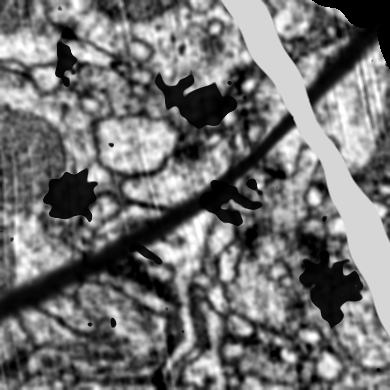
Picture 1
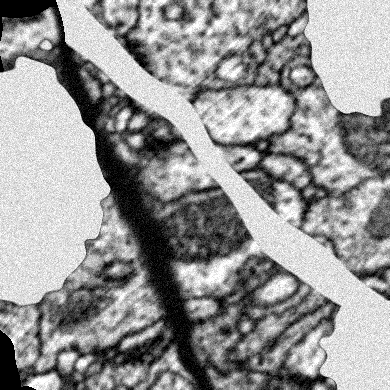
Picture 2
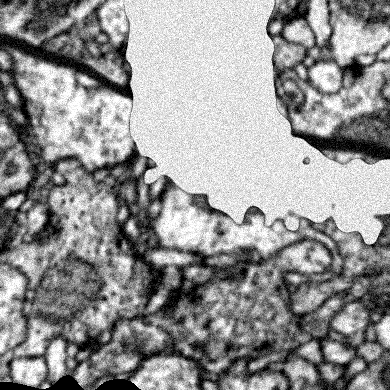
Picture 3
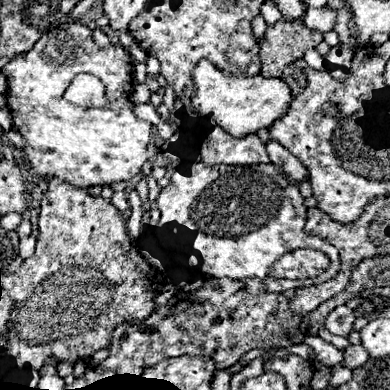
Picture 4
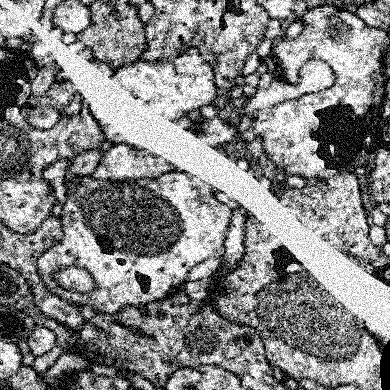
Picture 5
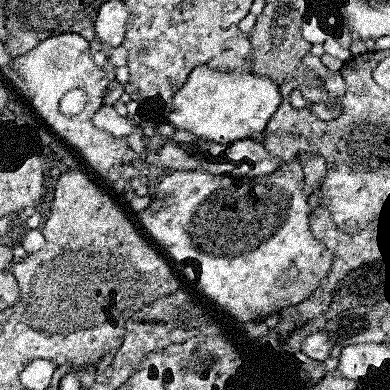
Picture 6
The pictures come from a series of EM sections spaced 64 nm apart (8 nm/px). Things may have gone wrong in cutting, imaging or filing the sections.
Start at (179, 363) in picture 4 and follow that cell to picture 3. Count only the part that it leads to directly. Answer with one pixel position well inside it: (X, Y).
(171, 384)

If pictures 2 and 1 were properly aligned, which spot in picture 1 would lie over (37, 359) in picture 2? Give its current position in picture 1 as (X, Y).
(338, 342)

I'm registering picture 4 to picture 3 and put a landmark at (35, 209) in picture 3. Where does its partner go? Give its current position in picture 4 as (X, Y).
(26, 232)

